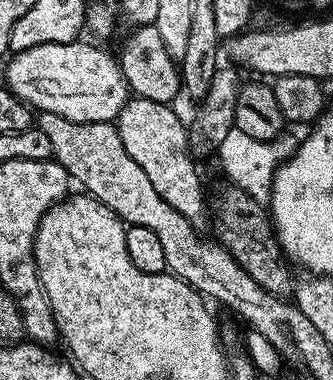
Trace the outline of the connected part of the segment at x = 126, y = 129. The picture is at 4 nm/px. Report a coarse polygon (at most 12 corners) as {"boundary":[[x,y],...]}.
{"boundary":[[131,96],[124,151],[188,223],[208,221],[186,125],[167,102]]}

